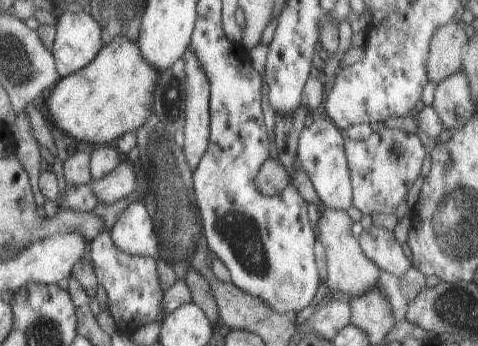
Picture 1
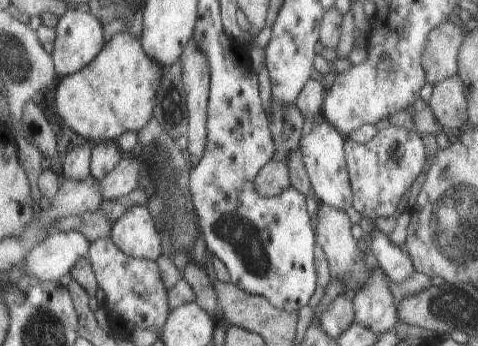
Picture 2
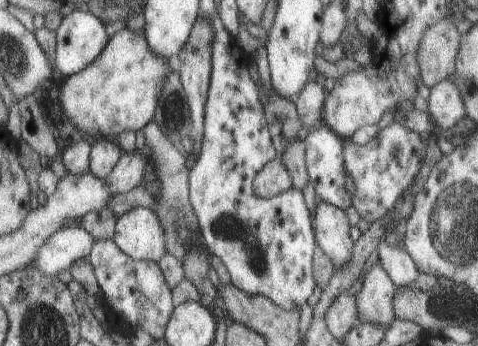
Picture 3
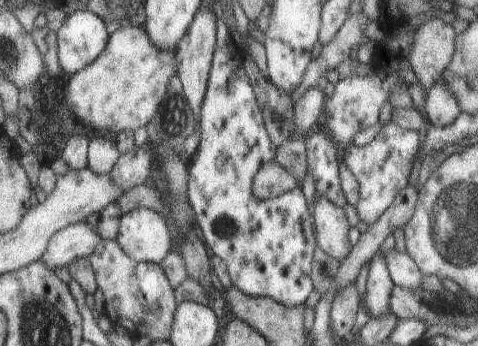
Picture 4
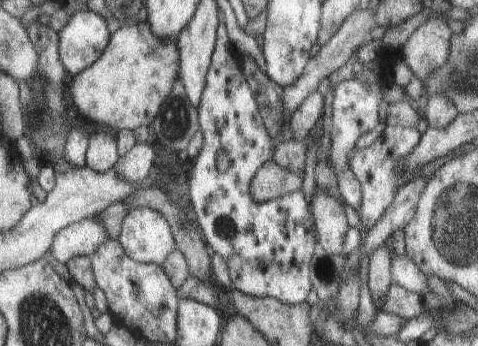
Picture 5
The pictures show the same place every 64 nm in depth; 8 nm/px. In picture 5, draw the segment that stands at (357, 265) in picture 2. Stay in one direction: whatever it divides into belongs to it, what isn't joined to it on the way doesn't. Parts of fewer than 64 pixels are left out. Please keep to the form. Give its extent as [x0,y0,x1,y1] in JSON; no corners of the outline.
[311,192,349,256]

